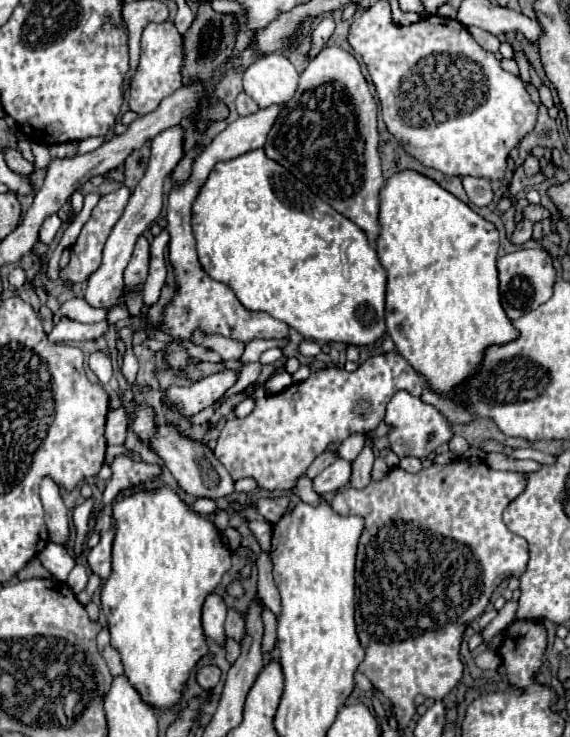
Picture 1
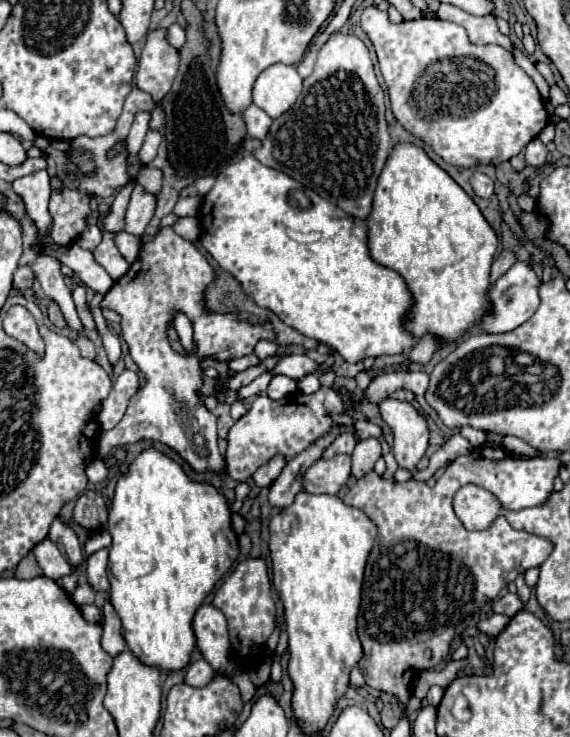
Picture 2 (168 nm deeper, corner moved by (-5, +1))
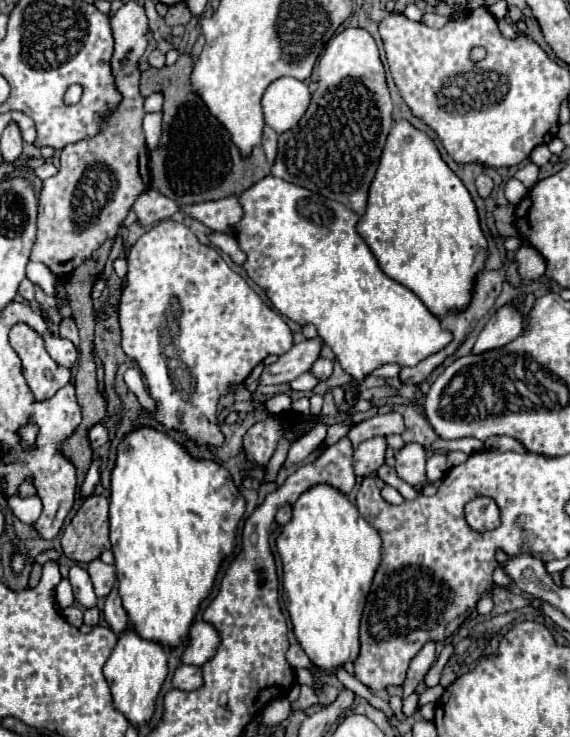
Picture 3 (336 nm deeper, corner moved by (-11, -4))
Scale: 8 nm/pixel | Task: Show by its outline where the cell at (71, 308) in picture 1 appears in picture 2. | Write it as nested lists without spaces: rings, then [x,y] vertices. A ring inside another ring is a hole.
[[[159,226],[153,240],[141,244],[139,258],[131,264],[129,272],[105,294],[101,306],[111,308],[121,316],[121,336],[129,346],[133,362],[145,374],[145,384],[131,396],[121,422],[111,430],[101,432],[95,458],[103,460],[111,448],[147,438],[177,450],[197,472],[221,472],[225,468],[217,448],[217,418],[199,398],[203,386],[201,362],[205,358],[229,362],[247,356],[259,340],[273,342],[277,334],[271,322],[251,324],[239,320],[235,312],[207,312],[203,304],[205,288],[215,278],[215,270],[193,242],[175,234],[171,226]],[[179,312],[183,312],[193,326],[195,348],[187,352],[173,350],[167,338],[167,328]]]

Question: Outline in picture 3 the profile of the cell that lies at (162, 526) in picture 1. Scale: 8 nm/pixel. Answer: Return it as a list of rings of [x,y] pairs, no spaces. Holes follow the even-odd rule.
[[[141,427],[135,429],[131,435],[127,435],[119,449],[117,449],[117,463],[111,475],[111,509],[109,509],[109,523],[111,523],[111,551],[115,555],[115,569],[117,569],[117,589],[119,595],[123,599],[123,609],[129,615],[129,621],[133,625],[133,629],[137,631],[137,635],[141,635],[147,641],[159,643],[163,647],[181,647],[187,643],[189,637],[189,629],[191,623],[199,611],[199,605],[209,597],[209,593],[213,591],[215,585],[215,577],[221,569],[221,563],[225,557],[229,557],[235,549],[237,543],[237,525],[241,521],[245,513],[245,501],[241,497],[241,493],[237,491],[237,487],[231,481],[231,475],[227,473],[227,469],[223,469],[221,465],[213,463],[213,461],[197,461],[193,459],[179,443],[175,443],[169,435],[159,433],[155,429],[149,427]]]

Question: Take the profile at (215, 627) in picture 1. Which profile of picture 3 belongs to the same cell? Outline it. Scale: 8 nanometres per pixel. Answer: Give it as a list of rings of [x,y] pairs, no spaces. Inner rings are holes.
[[[195,621],[189,631],[189,643],[183,653],[183,663],[205,665],[217,653],[219,643],[221,637],[215,625],[207,621]]]

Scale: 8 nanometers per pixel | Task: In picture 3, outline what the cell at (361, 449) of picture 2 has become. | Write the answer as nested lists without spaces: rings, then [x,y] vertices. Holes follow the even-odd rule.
[[[373,437],[355,449],[355,475],[367,477],[375,473],[385,461],[385,439]]]

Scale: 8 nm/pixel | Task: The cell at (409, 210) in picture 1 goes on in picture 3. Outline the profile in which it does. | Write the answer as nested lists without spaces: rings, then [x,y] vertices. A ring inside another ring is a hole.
[[[397,121],[387,137],[375,181],[369,189],[367,213],[361,217],[357,231],[373,251],[381,271],[409,287],[435,317],[443,319],[451,311],[465,311],[469,307],[477,283],[475,277],[483,271],[489,257],[477,207],[461,179],[441,159],[435,143],[407,121]]]

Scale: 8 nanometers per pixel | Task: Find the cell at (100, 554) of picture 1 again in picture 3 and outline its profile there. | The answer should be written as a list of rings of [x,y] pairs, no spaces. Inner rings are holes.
[[[93,559],[89,563],[87,571],[91,575],[91,581],[93,581],[93,587],[95,587],[95,595],[97,597],[107,597],[109,591],[113,589],[113,585],[115,585],[115,569],[113,569],[113,565],[103,563],[101,559]]]

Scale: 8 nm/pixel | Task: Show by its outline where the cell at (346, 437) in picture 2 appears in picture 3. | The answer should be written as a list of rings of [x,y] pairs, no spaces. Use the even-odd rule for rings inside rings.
[[[383,413],[375,415],[359,425],[353,425],[349,431],[349,439],[353,447],[357,449],[363,441],[377,437],[377,435],[389,435],[389,433],[401,433],[403,431],[403,417],[399,413]]]

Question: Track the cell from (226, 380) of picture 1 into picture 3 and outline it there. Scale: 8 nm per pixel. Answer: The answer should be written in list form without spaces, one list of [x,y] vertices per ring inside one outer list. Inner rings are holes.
[[[307,339],[303,343],[293,345],[285,355],[279,357],[277,363],[265,365],[259,383],[261,385],[281,385],[289,383],[301,373],[309,371],[311,365],[317,361],[321,351],[321,339]]]

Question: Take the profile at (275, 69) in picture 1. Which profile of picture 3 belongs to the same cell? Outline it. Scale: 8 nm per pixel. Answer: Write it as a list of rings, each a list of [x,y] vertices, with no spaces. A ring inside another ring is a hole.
[[[279,77],[275,79],[261,99],[265,123],[271,125],[277,133],[283,133],[297,125],[299,117],[307,111],[311,101],[311,93],[305,81],[295,77]]]

